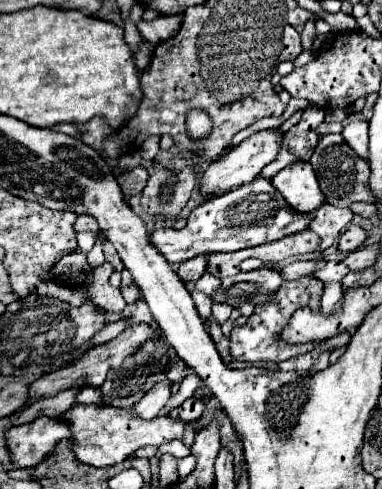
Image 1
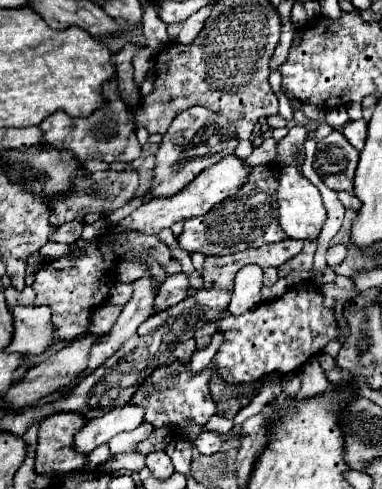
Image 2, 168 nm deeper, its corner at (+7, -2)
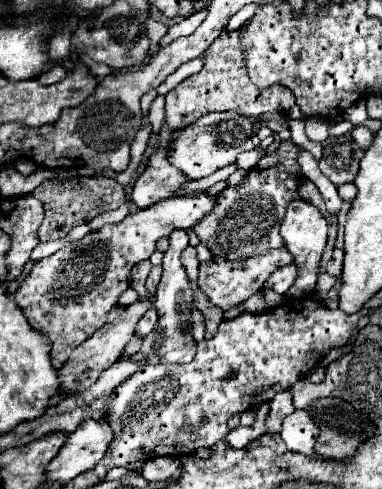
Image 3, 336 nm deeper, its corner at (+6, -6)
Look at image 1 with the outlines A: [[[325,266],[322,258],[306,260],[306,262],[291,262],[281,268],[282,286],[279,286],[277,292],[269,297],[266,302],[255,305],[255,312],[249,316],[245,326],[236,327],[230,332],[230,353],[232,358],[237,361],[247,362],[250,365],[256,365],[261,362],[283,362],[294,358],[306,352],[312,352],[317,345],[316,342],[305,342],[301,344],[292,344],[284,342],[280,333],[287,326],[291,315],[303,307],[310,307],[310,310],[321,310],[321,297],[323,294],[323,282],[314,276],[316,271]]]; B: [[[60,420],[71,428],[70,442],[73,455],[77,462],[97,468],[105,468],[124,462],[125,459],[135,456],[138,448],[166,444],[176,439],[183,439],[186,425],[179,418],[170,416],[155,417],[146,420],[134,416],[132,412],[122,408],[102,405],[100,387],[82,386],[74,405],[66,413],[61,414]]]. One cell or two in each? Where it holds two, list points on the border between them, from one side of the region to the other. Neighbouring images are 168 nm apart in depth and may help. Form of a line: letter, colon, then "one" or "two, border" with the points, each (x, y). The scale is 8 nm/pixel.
A: two, border (313, 275), (301, 275), (295, 279), (284, 281)
B: two, border (101, 404), (82, 402), (74, 405)

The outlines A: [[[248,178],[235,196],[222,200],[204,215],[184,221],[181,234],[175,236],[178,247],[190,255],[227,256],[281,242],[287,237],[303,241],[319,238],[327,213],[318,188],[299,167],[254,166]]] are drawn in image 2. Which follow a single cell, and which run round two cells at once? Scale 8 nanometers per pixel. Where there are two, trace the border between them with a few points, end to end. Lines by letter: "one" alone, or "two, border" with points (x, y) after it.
A: two, border (281, 169), (277, 177), (275, 195), (278, 206), (278, 223), (287, 236)

